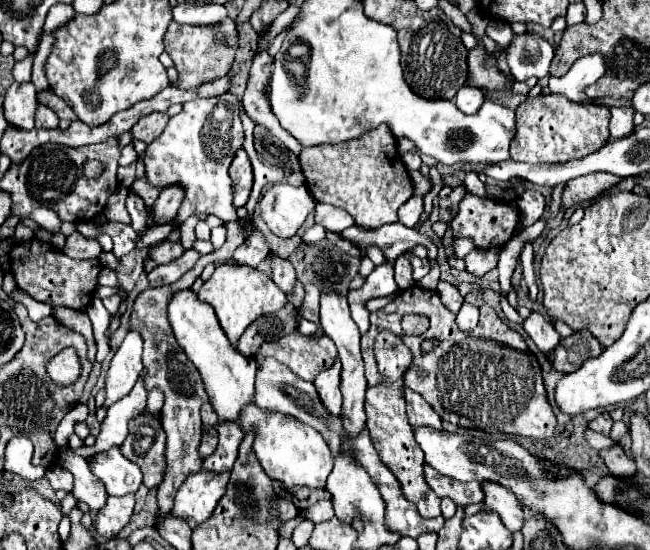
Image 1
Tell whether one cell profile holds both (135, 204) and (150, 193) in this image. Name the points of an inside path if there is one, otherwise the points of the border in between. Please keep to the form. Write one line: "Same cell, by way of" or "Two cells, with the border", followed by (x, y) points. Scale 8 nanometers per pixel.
Two cells, with the border (131, 189), (133, 189), (133, 191), (137, 193), (138, 196), (141, 196), (144, 199), (144, 204), (147, 207)

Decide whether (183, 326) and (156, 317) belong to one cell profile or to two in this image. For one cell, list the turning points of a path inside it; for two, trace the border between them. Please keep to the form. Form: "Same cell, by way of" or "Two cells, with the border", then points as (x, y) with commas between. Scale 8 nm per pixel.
Two cells, with the border (190, 288), (171, 293), (171, 298), (167, 305), (167, 317), (172, 325), (178, 344), (184, 349), (186, 356), (190, 357), (191, 363), (195, 364)

